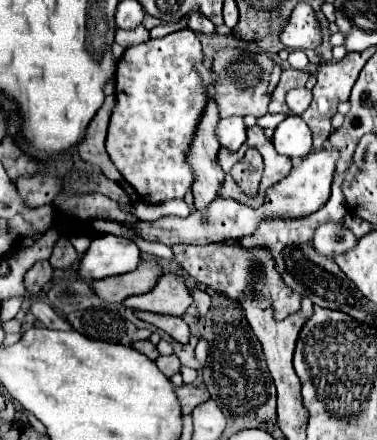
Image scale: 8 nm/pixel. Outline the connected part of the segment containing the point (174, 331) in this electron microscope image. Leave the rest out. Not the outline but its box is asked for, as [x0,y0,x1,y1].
[133,311,189,343]

